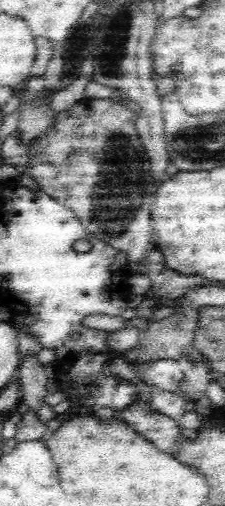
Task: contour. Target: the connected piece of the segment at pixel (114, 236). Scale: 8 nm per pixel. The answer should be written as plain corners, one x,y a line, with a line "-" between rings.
108,97
106,99
88,98
74,103
64,111
55,113
54,117
53,127
38,135
38,138
29,144
30,160
26,164
26,172
46,195
70,207
84,227
96,225
92,233
98,231
98,221
100,221
98,239
124,251
125,260
146,260
146,255
152,250
148,207
154,203
152,199
156,197
158,187
154,187
151,164
136,132
136,114
128,101

